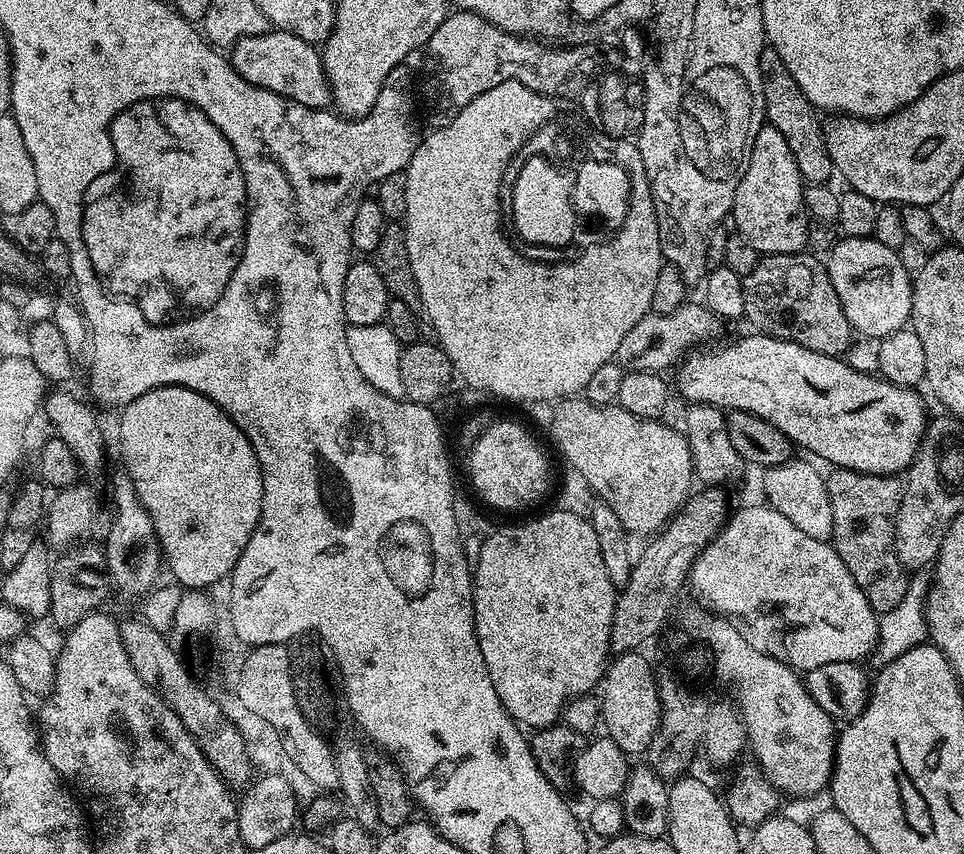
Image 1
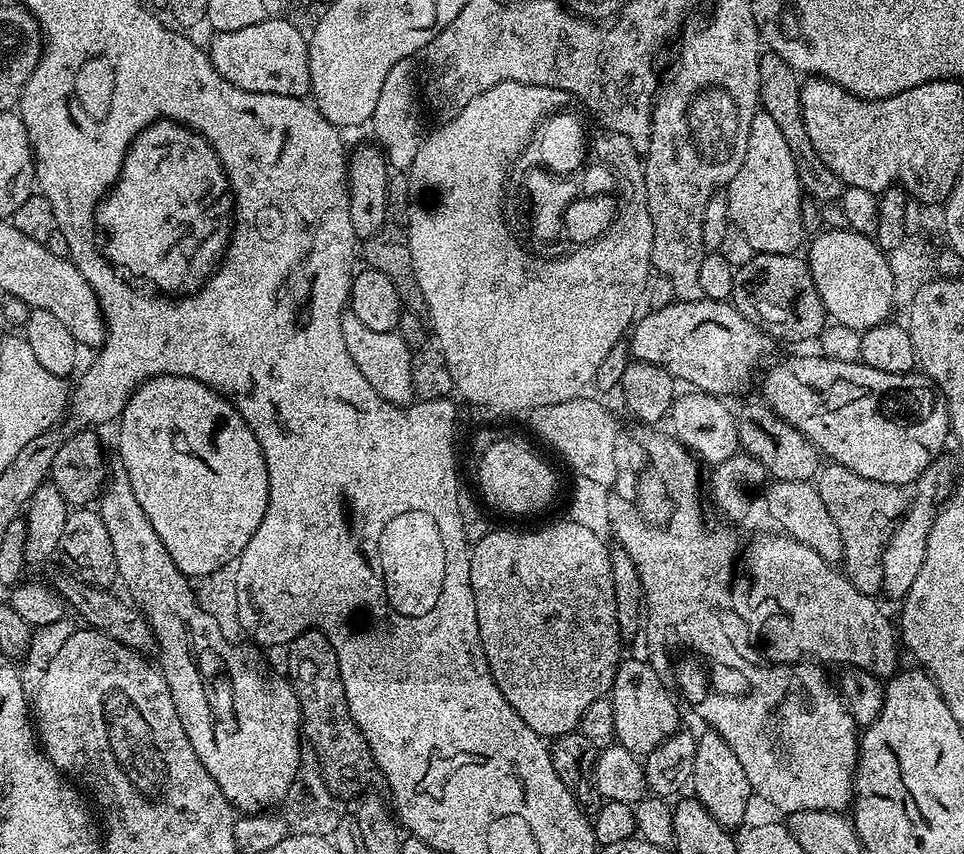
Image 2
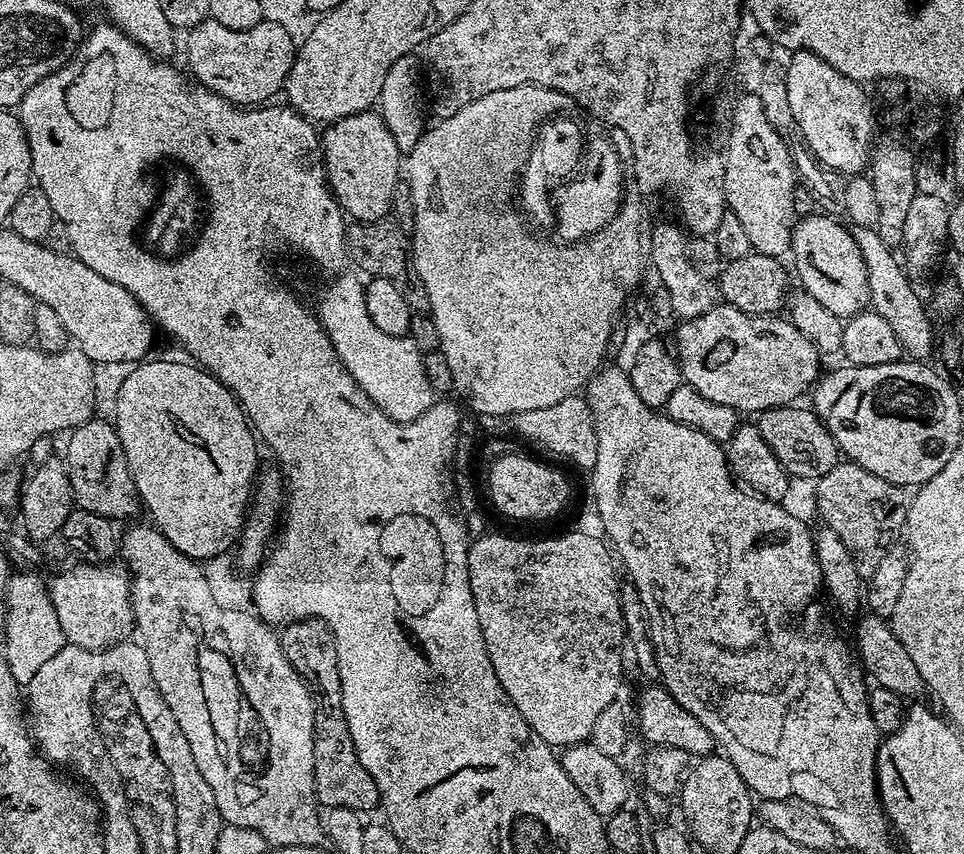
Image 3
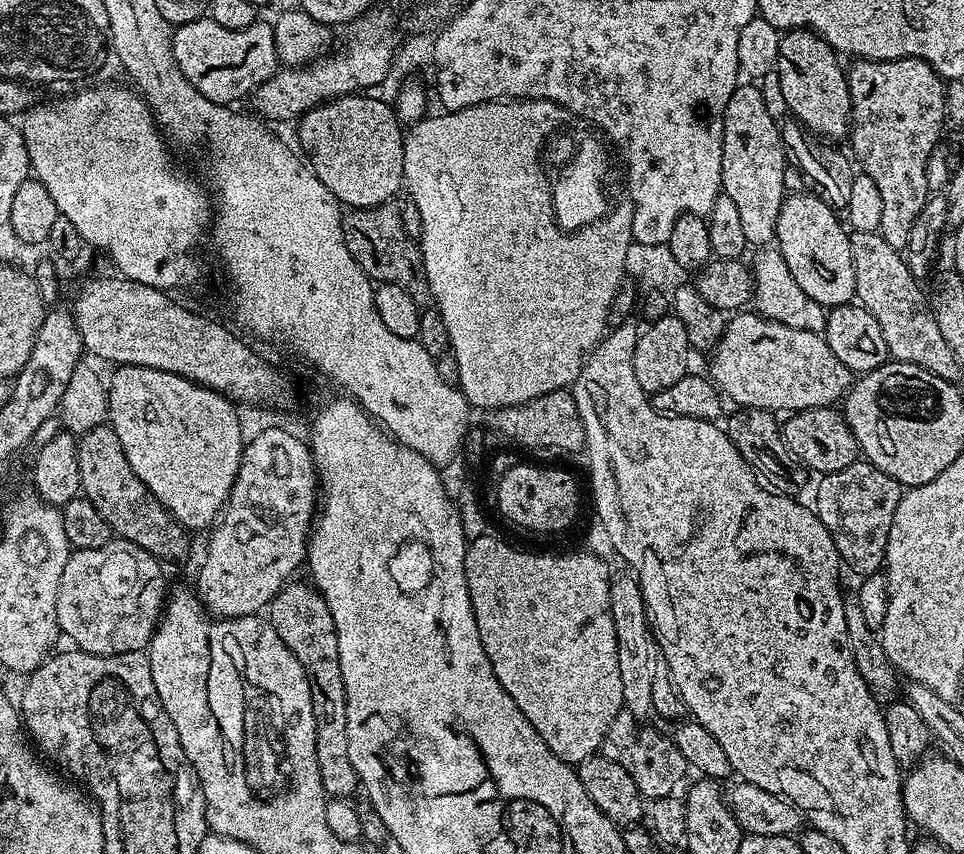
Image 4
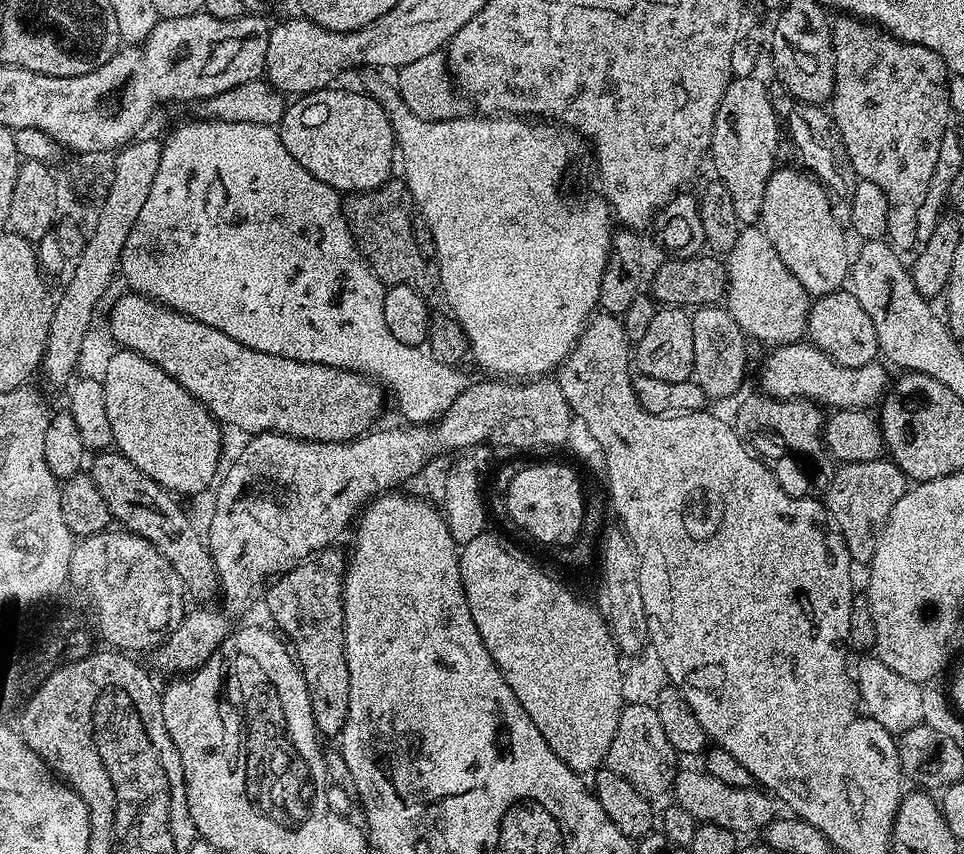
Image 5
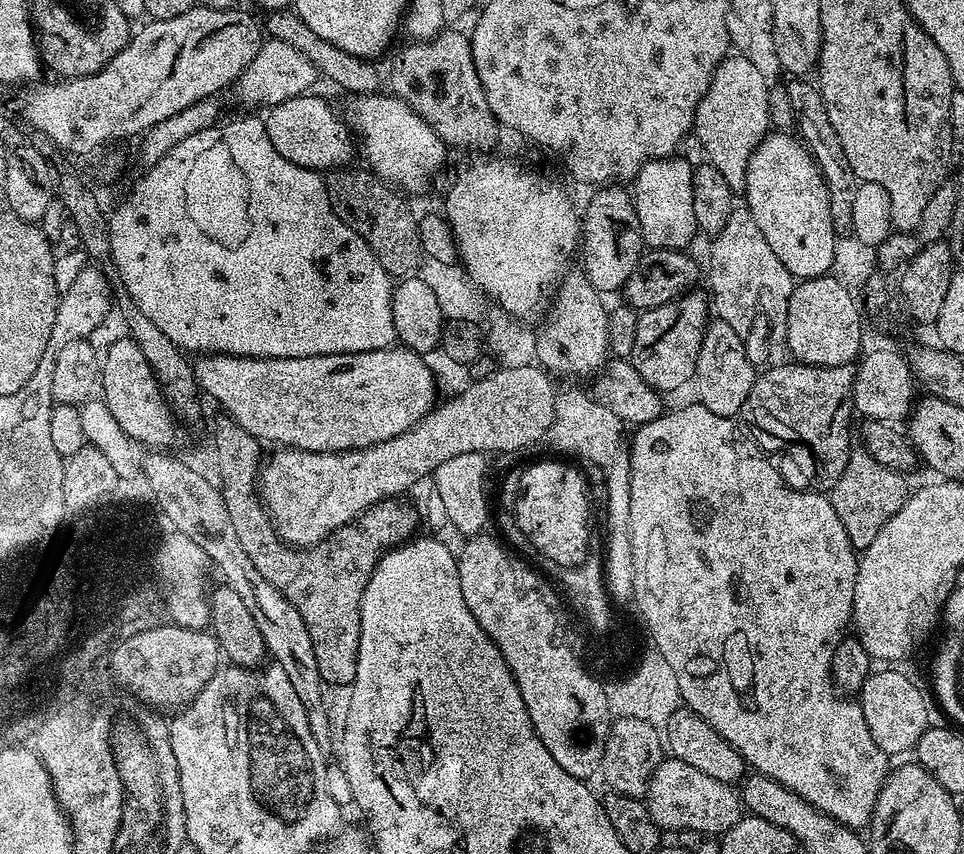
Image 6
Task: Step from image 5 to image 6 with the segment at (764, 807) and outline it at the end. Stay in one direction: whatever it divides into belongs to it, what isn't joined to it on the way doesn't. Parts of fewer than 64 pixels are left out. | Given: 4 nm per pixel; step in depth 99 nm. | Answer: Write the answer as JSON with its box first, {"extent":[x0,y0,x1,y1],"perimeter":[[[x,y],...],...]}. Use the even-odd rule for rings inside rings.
{"extent":[646,758,742,834],"perimeter":[[[675,758],[661,760],[648,783],[646,803],[654,822],[661,830],[675,834],[683,828],[705,834],[722,834],[742,815],[740,793],[731,783],[710,778],[702,770]],[[716,832],[716,833],[712,833]]]}

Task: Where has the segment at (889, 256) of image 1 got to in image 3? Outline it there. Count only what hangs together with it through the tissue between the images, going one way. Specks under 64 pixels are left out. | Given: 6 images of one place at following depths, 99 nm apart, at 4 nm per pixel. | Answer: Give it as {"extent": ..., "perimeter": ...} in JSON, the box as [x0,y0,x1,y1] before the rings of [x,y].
{"extent":[790,214,869,318],"perimeter":[[[813,214],[797,219],[792,230],[790,257],[796,263],[799,287],[818,298],[818,302],[822,302],[830,314],[847,318],[869,307],[868,283],[858,242],[854,242],[851,231],[836,220],[839,219],[828,214]]]}

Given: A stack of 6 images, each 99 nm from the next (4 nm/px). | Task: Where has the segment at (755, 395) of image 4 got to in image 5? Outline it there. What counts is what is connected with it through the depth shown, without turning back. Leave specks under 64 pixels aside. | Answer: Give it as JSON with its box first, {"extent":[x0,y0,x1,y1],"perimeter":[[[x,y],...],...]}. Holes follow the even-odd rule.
{"extent":[760,342,889,410],"perimeter":[[[811,342],[801,343],[799,348],[796,344],[782,344],[769,351],[772,353],[765,358],[764,365],[760,368],[760,384],[764,387],[761,389],[767,395],[776,396],[780,400],[810,400],[813,404],[819,404],[828,410],[842,408],[868,410],[879,405],[884,393],[889,391],[889,369],[883,363],[873,362],[866,366],[851,368],[842,366],[837,360],[831,360]],[[799,348],[804,356],[796,353]]]}

